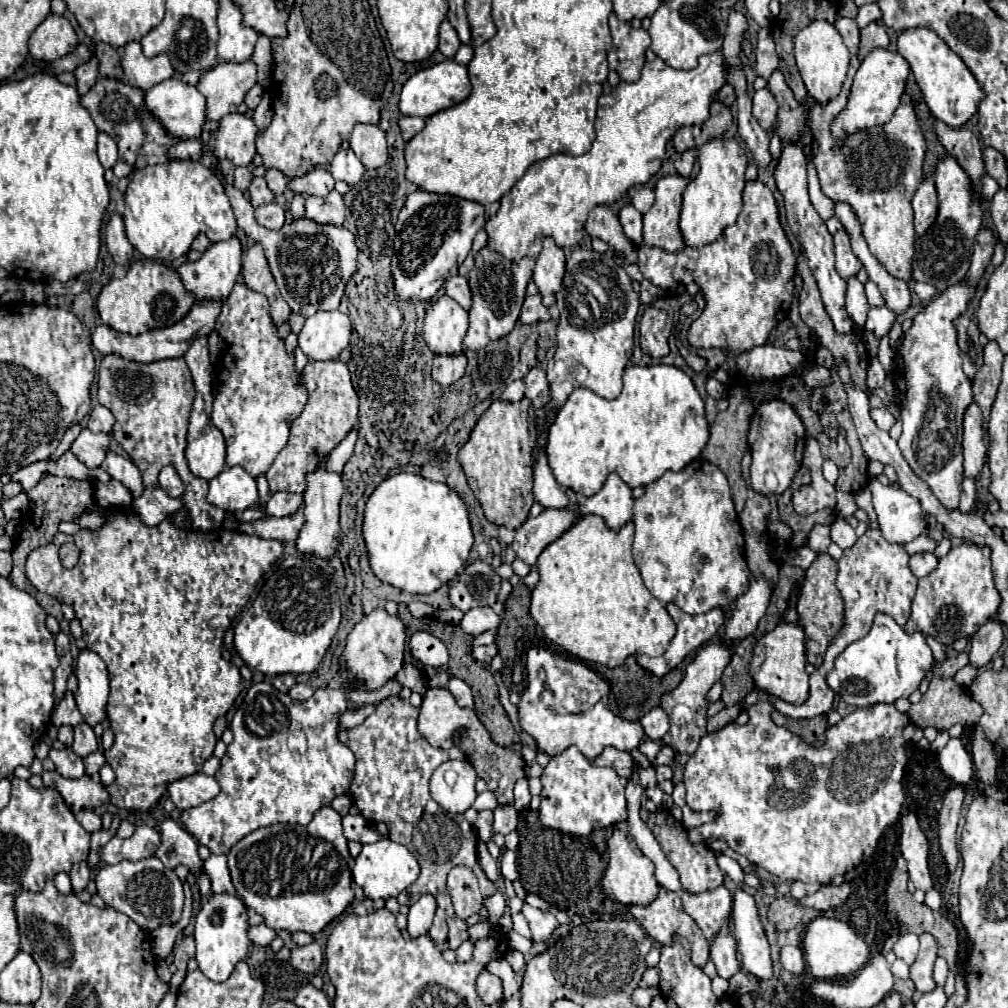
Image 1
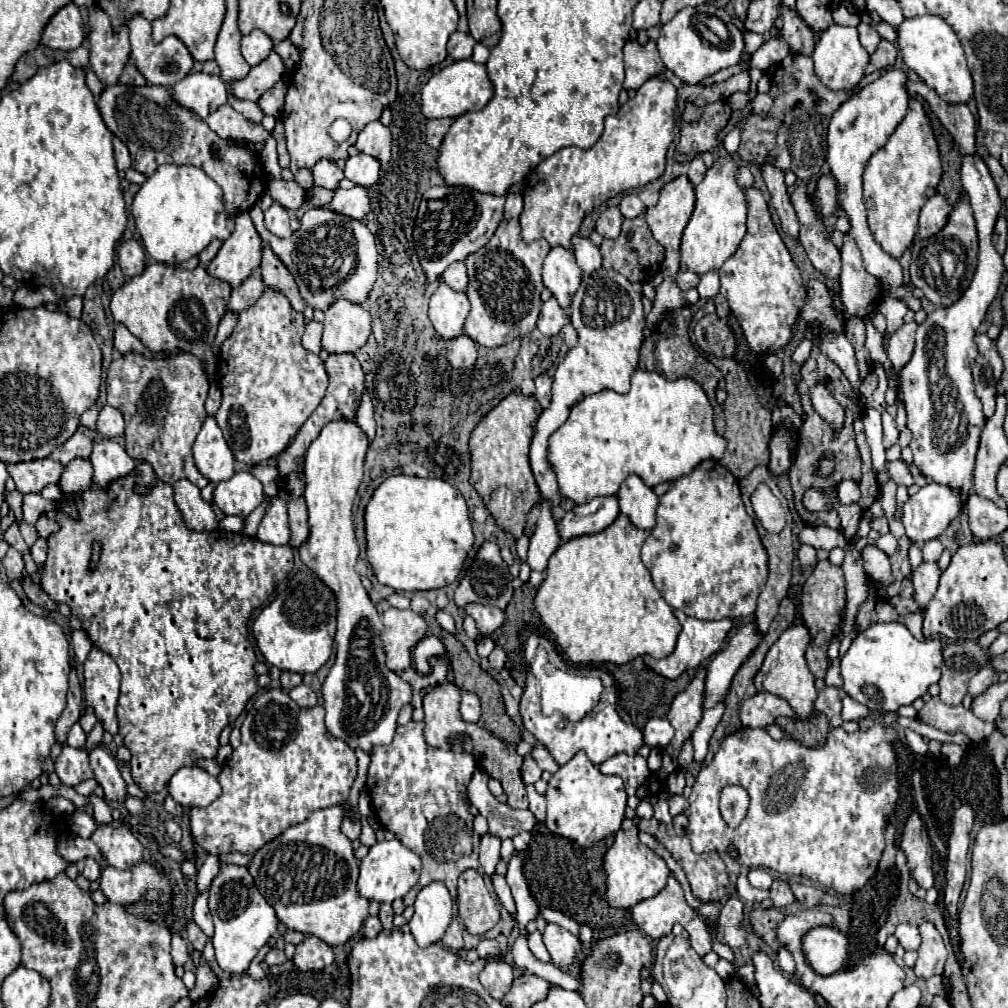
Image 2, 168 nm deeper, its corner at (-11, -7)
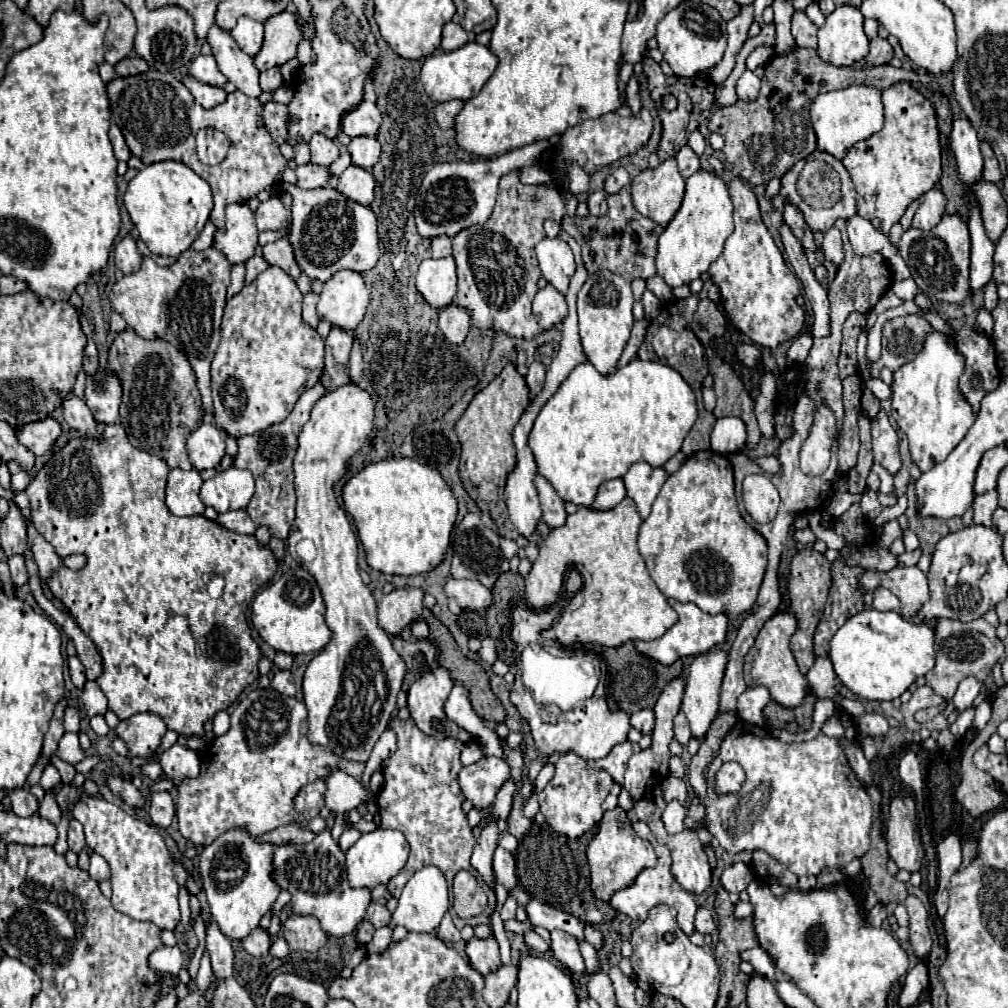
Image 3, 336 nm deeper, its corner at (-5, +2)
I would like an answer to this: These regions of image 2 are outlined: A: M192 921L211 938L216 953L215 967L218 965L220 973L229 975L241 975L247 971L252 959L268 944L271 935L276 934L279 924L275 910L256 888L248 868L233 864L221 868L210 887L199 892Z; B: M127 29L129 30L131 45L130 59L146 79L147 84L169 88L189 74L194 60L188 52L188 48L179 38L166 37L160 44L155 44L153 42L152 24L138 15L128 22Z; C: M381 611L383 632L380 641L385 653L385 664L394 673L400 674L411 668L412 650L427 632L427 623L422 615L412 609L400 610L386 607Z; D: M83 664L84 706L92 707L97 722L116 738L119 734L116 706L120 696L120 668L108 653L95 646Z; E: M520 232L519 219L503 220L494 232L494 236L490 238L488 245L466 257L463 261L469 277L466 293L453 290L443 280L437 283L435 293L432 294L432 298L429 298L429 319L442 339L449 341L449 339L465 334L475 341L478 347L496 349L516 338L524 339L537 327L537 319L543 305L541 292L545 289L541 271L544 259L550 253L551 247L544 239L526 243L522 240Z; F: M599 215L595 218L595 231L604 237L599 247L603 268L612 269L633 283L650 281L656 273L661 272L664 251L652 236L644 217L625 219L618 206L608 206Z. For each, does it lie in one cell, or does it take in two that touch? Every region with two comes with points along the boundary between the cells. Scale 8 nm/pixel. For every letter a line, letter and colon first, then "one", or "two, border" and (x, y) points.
A: two, border (210, 887), (208, 910), (212, 918), (212, 937)
B: one
C: one
D: one
E: two, border (466, 293), (470, 308), (463, 325), (464, 333)
F: two, border (624, 218), (621, 222), (619, 234), (615, 238), (604, 239)

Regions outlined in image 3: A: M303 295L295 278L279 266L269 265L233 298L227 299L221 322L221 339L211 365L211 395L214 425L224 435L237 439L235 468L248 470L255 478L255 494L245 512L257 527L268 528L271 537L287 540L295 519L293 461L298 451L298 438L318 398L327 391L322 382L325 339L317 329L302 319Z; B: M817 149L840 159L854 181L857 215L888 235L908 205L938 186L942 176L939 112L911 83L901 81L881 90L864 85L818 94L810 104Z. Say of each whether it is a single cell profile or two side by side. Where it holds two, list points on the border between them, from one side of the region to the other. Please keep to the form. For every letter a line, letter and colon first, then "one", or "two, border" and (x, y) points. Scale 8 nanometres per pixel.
A: two, border (320, 379), (295, 401), (284, 419), (236, 438)
B: two, border (882, 90), (880, 94), (883, 114), (881, 127), (868, 137), (860, 139), (841, 160)

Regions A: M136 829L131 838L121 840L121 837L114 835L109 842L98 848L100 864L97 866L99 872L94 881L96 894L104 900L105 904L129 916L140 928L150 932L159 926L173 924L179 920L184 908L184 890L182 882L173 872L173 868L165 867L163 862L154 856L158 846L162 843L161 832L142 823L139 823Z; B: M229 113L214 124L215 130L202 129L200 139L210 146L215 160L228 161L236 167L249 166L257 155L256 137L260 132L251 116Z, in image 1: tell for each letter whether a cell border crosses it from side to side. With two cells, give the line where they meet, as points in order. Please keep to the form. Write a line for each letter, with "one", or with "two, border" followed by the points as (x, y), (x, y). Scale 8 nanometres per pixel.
A: two, border (153, 855), (150, 854), (135, 860), (123, 859), (117, 863), (100, 864)
B: one

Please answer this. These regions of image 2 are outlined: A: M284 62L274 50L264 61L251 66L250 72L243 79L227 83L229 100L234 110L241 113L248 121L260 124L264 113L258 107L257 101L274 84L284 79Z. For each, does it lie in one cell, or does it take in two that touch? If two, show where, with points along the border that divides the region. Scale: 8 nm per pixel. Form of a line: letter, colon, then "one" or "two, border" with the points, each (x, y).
A: two, border (229, 95), (232, 94), (240, 99), (254, 100), (256, 102)

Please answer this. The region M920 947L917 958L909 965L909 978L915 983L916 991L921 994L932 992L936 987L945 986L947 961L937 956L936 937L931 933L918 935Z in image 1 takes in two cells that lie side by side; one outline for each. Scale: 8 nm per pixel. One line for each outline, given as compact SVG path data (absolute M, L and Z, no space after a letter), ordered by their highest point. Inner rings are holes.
M920 933L918 935L920 947L917 958L909 965L909 978L915 983L916 991L921 994L932 992L936 988L933 980L933 968L937 956L936 937L931 933Z
M936 958L933 968L933 980L936 987L945 986L945 976L947 976L947 961L945 958Z

